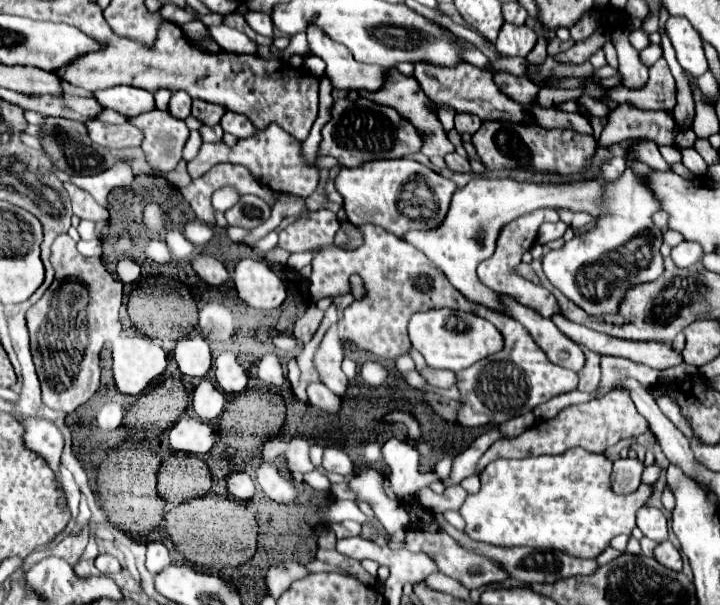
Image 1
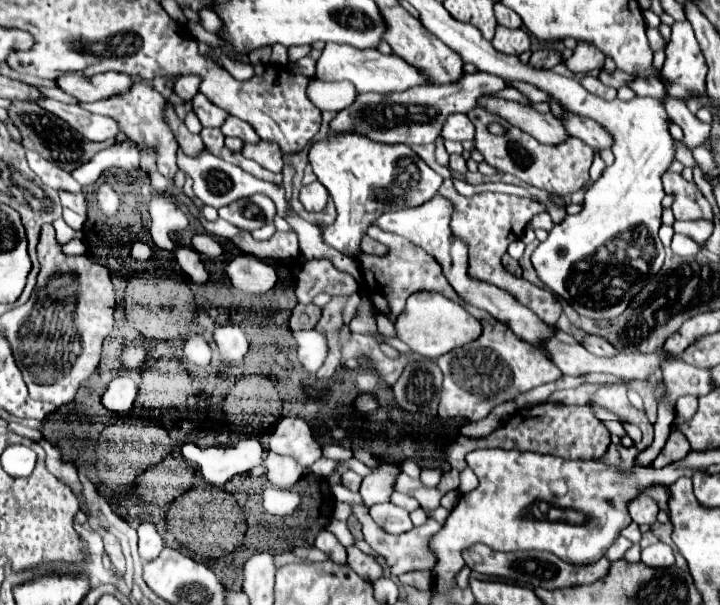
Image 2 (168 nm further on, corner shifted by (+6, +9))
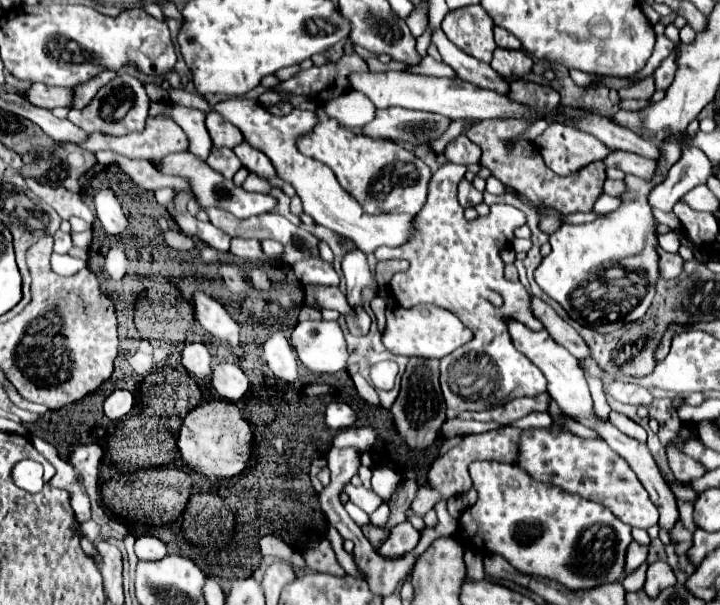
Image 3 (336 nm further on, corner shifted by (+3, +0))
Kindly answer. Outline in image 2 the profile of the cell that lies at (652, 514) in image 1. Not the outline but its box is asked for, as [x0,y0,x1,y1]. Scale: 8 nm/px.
[628,494,658,524]

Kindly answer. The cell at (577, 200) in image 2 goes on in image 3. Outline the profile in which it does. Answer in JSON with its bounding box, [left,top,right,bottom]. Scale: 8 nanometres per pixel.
[595,195,621,213]

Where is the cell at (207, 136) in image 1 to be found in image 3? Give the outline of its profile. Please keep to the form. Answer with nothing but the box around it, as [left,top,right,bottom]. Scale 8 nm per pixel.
[207,147,241,179]

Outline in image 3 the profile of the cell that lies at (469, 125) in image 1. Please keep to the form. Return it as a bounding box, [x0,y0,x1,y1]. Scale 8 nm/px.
[445,137,481,165]

